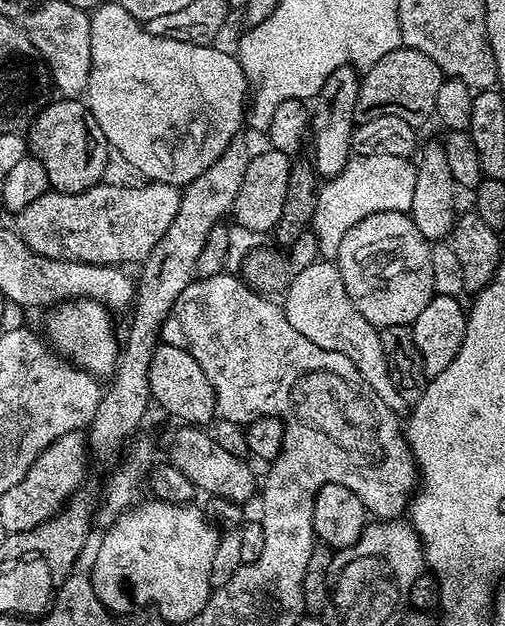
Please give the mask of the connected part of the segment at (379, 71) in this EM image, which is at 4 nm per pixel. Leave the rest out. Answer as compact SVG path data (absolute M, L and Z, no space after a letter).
M404 46L383 54L379 62L372 64L361 76L359 98L355 102L354 121L365 123L369 119L384 115L395 115L414 126L425 124L435 116L435 97L439 95L439 86L443 79L441 67L427 54Z

